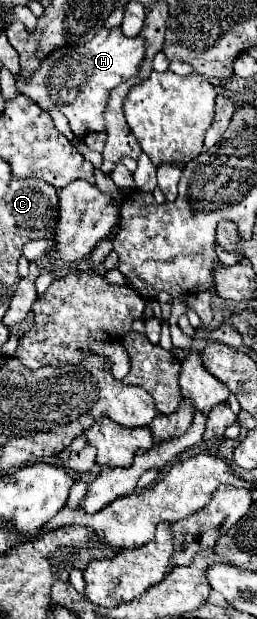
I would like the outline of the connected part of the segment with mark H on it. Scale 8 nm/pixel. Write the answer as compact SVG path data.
M102 27L98 35L86 45L76 49L62 47L62 51L48 55L48 59L40 63L32 79L18 79L16 85L20 93L32 97L44 111L56 107L68 119L72 133L76 137L84 137L94 131L104 131L104 107L110 89L118 87L124 79L136 75L142 57L144 41L140 37L128 39L118 27Z

